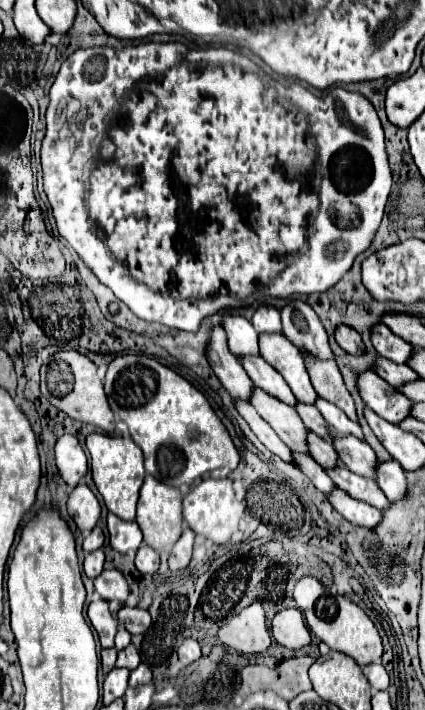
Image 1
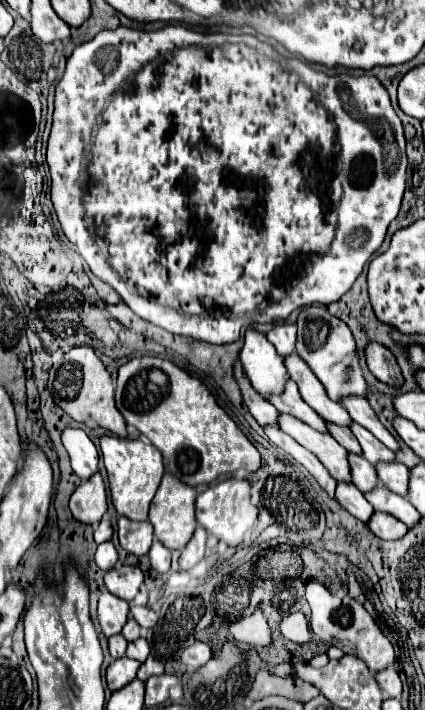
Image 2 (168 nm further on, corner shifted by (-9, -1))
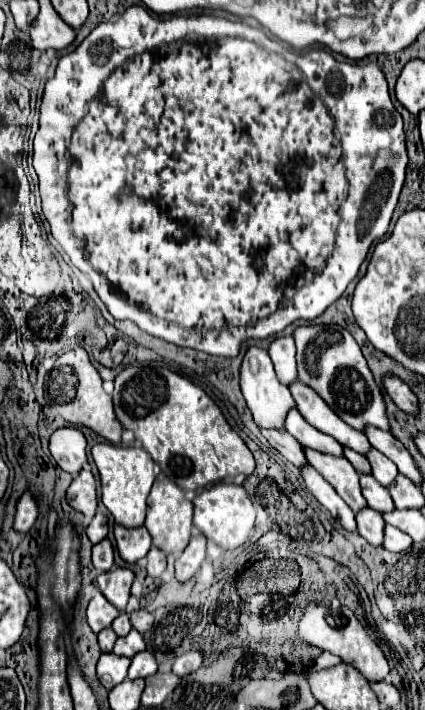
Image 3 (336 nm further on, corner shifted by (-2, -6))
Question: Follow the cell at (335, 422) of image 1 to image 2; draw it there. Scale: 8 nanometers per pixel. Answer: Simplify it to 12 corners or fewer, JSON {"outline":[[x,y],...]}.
{"outline":[[352,423],[364,457],[372,465],[396,461],[368,429]]}

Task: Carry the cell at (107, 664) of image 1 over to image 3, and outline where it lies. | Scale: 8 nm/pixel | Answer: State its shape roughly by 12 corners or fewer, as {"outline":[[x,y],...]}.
{"outline":[[111,628],[99,632],[101,652],[111,652],[117,636]]}

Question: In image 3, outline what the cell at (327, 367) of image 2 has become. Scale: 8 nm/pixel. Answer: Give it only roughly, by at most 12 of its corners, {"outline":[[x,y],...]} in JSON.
{"outline":[[299,326],[297,374],[349,426],[389,430],[345,328]]}

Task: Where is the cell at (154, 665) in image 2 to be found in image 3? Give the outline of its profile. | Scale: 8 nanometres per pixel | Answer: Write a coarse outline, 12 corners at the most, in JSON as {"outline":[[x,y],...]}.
{"outline":[[153,654],[133,656],[129,678],[147,678],[157,672]]}

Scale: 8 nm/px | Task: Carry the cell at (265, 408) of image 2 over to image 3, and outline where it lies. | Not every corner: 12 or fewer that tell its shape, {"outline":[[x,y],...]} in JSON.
{"outline":[[261,430],[295,466],[305,464],[301,444],[287,430]]}

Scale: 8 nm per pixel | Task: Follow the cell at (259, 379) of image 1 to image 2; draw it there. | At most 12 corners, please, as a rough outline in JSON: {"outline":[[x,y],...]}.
{"outline":[[292,379],[272,403],[280,413],[292,415],[320,433],[326,421],[302,401]]}

